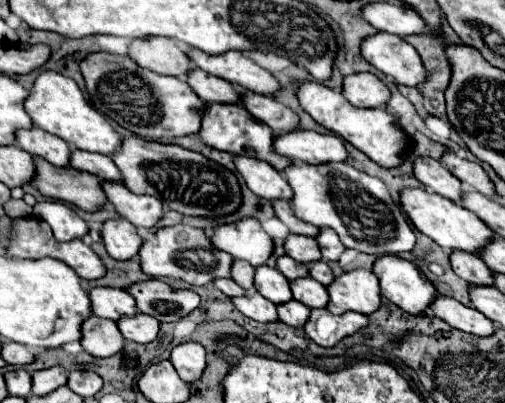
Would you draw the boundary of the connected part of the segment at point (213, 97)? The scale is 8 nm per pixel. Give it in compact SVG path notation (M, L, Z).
M193 68L191 76L187 76L187 84L195 90L195 94L205 102L205 104L241 104L243 90L235 88L231 82L217 78L201 68Z

